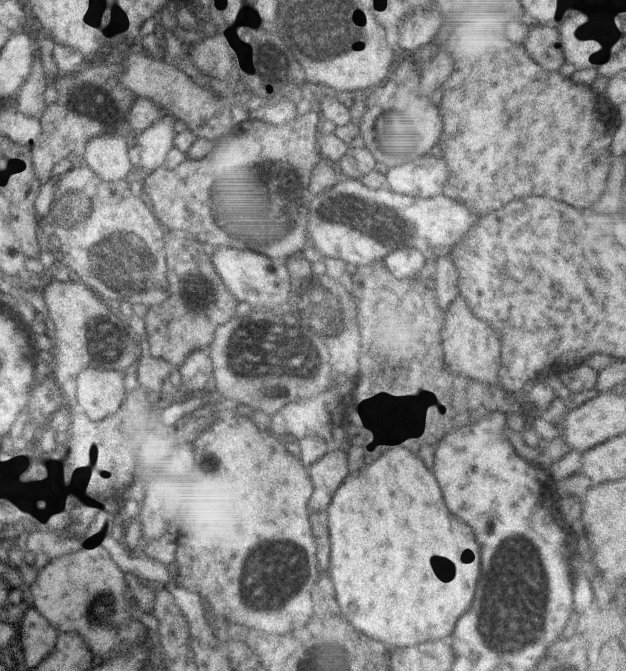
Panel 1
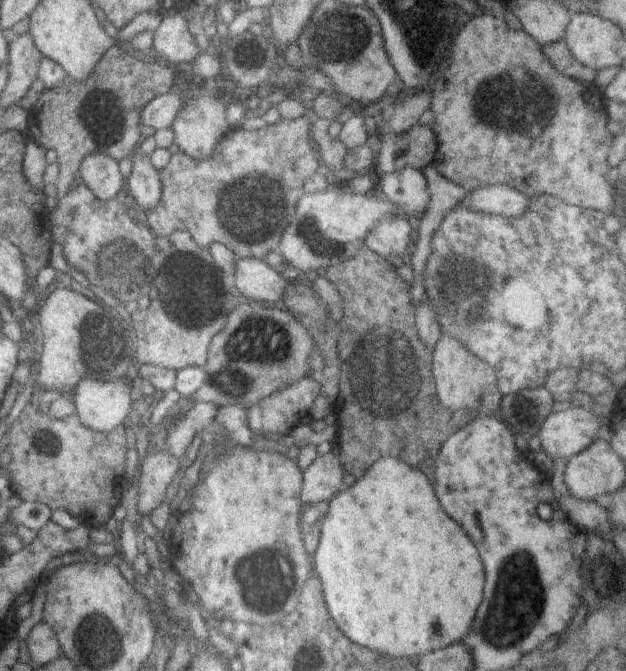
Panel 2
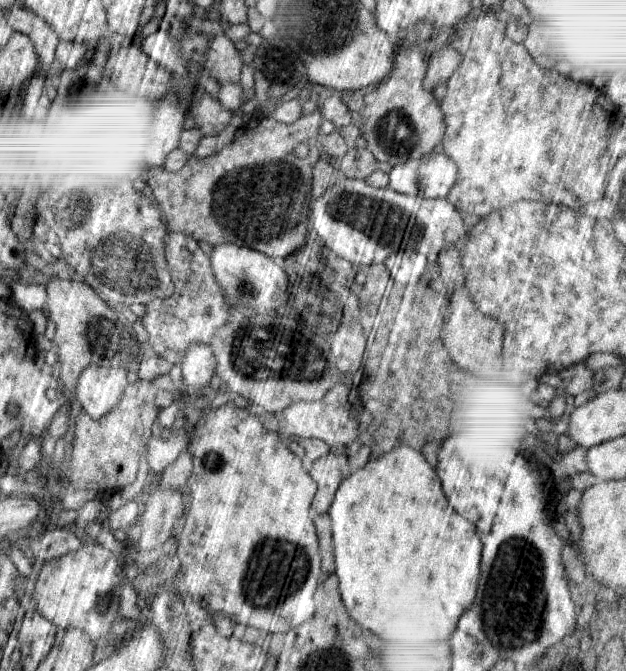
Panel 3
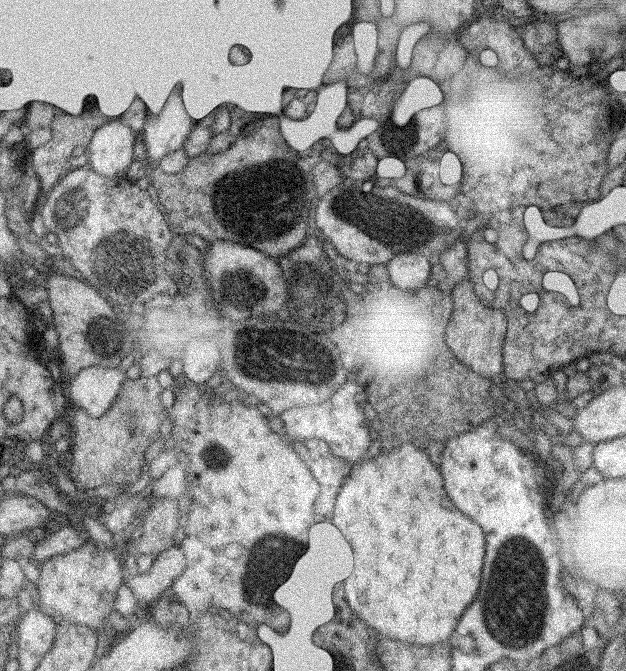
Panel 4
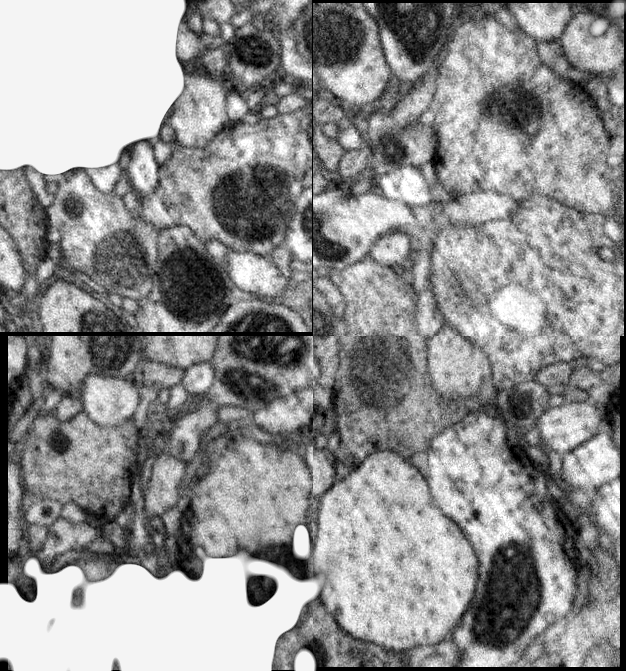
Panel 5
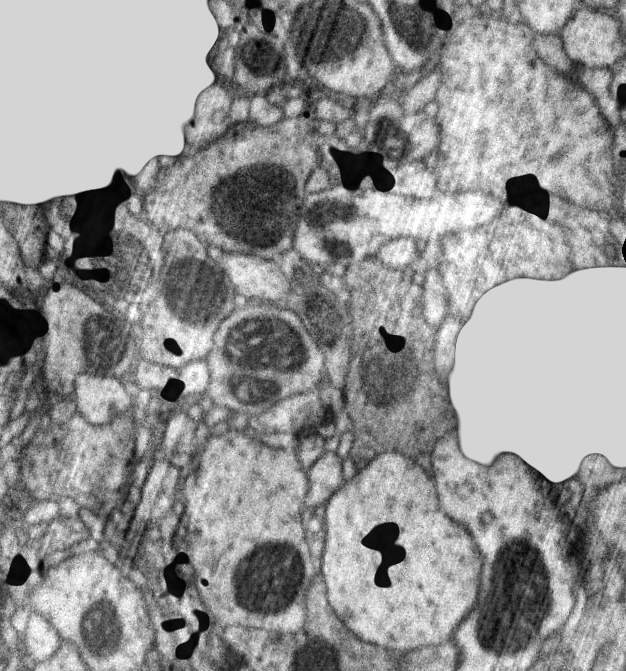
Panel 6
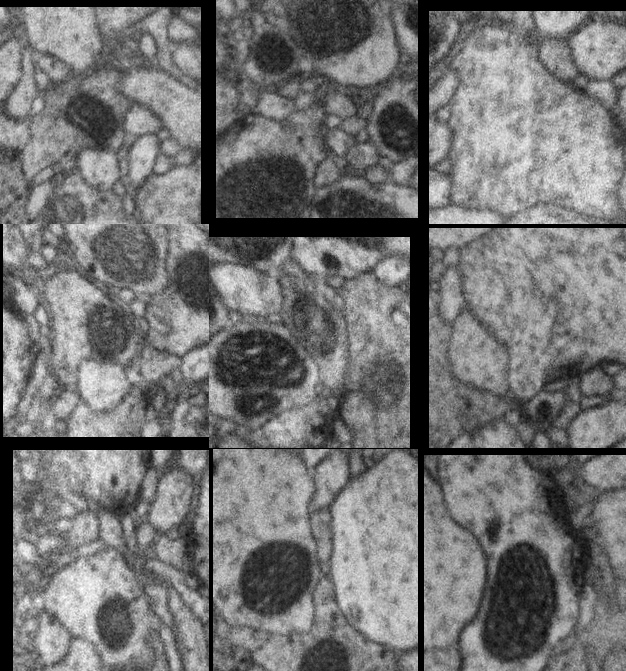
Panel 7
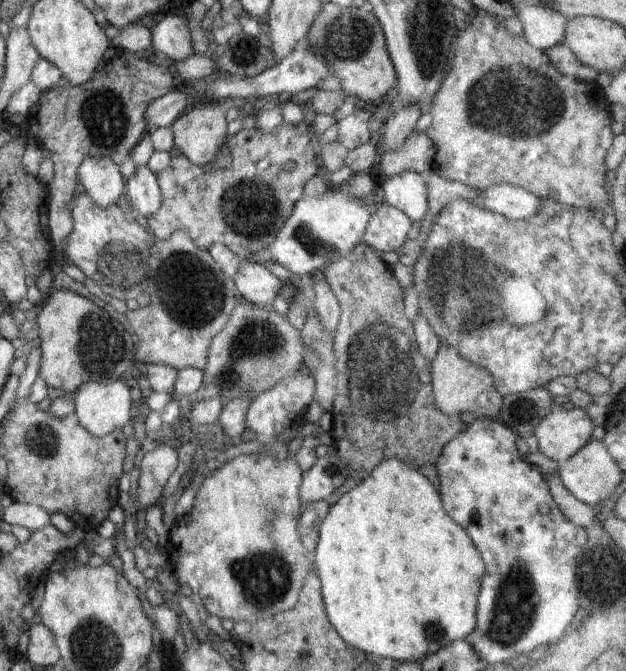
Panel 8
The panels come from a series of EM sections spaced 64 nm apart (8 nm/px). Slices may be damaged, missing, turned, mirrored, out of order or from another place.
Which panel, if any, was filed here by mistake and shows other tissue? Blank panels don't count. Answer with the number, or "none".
none

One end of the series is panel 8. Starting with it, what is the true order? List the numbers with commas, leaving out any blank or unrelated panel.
8, 2, 5, 6, 7, 1, 3, 4

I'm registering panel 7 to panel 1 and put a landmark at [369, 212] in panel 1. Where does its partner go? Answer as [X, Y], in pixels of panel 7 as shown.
[376, 206]

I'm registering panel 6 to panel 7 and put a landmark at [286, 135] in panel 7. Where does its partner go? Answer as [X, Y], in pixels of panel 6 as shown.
[279, 141]

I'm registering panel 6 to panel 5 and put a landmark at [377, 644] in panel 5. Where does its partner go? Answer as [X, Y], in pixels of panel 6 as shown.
[383, 648]

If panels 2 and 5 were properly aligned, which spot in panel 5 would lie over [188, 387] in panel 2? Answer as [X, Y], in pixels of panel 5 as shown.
[195, 385]

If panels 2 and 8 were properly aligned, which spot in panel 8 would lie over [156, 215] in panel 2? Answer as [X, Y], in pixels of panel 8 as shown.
[156, 215]

